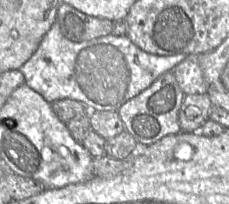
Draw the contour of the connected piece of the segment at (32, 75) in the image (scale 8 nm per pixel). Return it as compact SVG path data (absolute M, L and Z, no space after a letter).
M55 21L42 38L37 50L19 70L25 77L25 84L49 103L60 99L74 99L93 111L117 111L125 102L148 88L160 75L173 70L186 56L186 54L162 56L147 53L126 35L109 34L90 41L73 42L62 34L58 21Z

